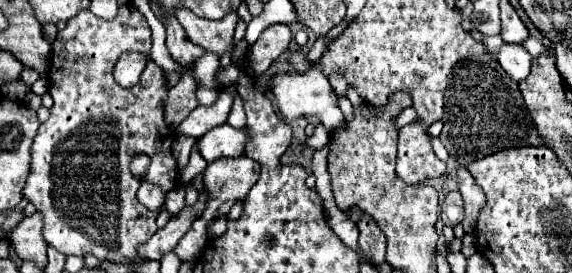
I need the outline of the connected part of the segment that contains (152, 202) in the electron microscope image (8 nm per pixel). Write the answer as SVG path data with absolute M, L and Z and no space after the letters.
M143 181L139 191L137 191L137 199L141 201L141 205L149 207L149 211L163 211L165 205L165 193L161 191L161 187L153 187L153 183Z

